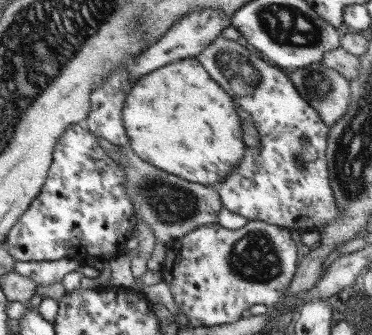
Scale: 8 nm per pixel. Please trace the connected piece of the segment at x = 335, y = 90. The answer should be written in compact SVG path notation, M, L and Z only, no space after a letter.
M320 63L285 71L301 98L318 113L321 121L331 126L349 107L349 82L333 69Z

